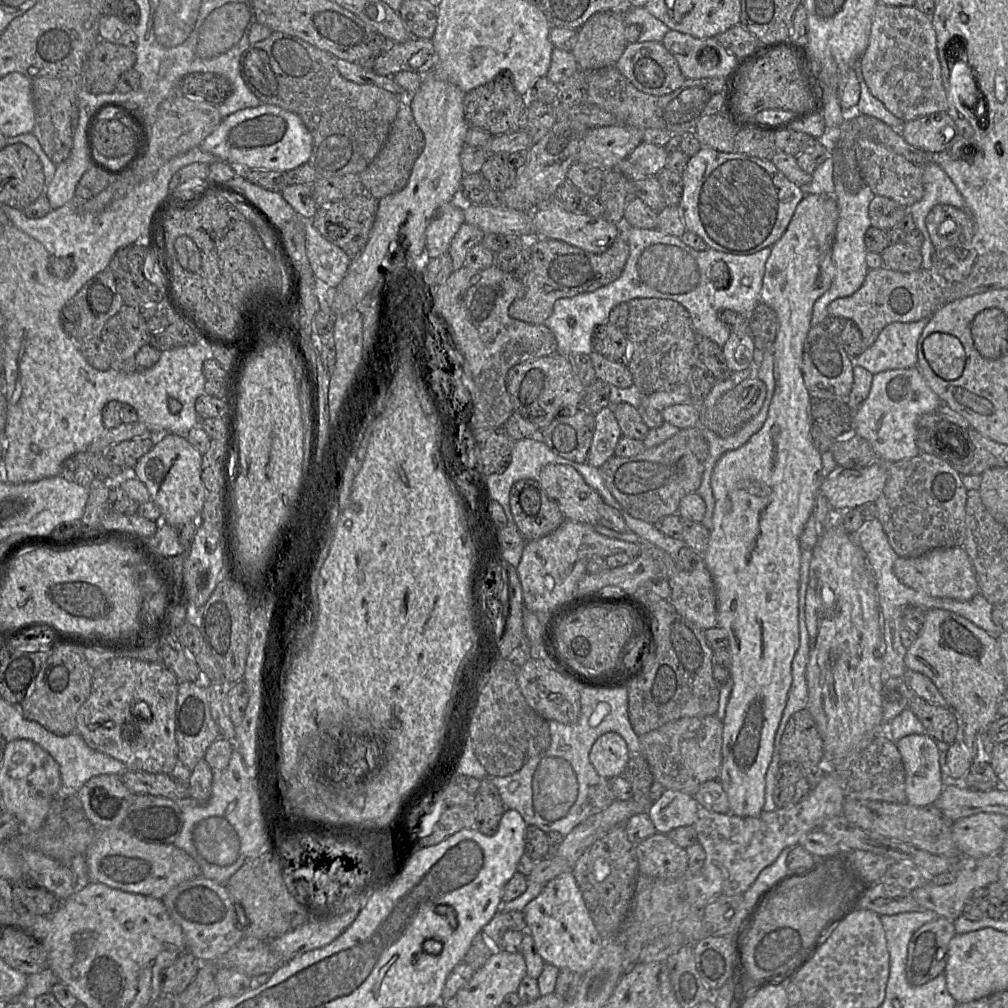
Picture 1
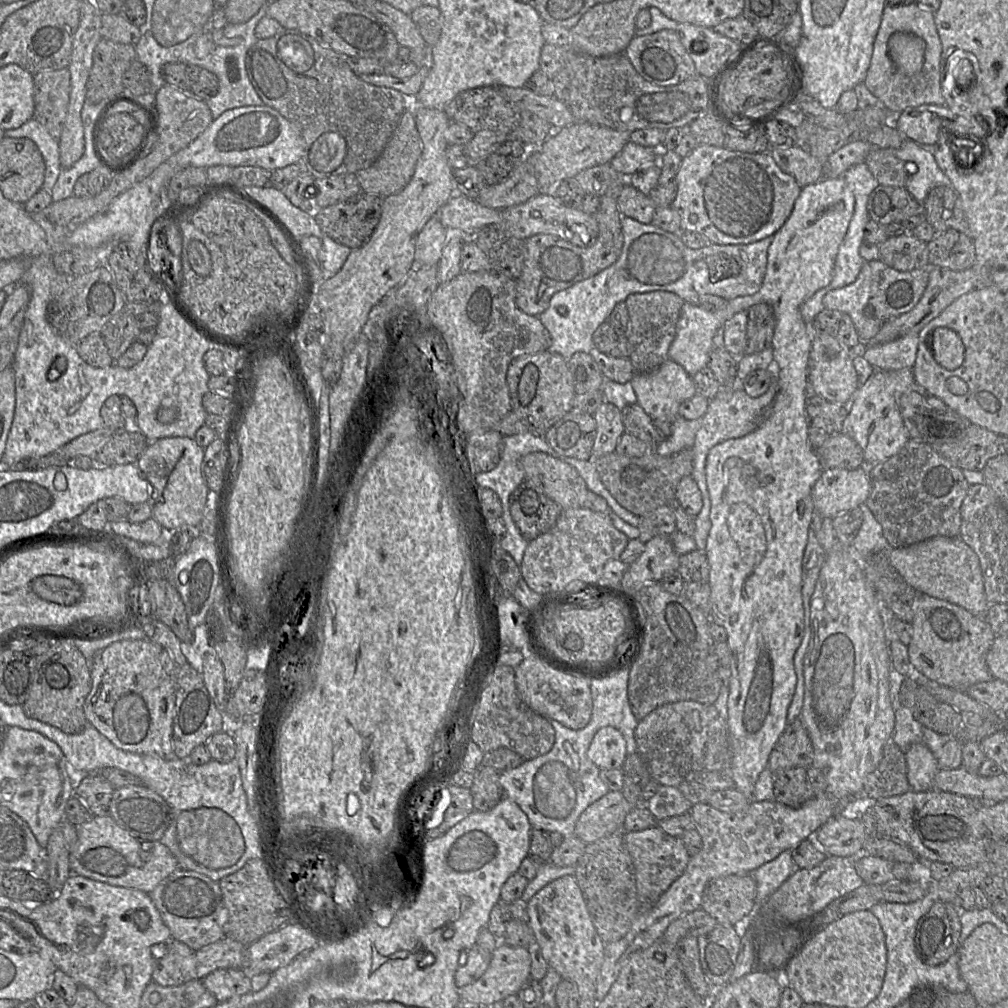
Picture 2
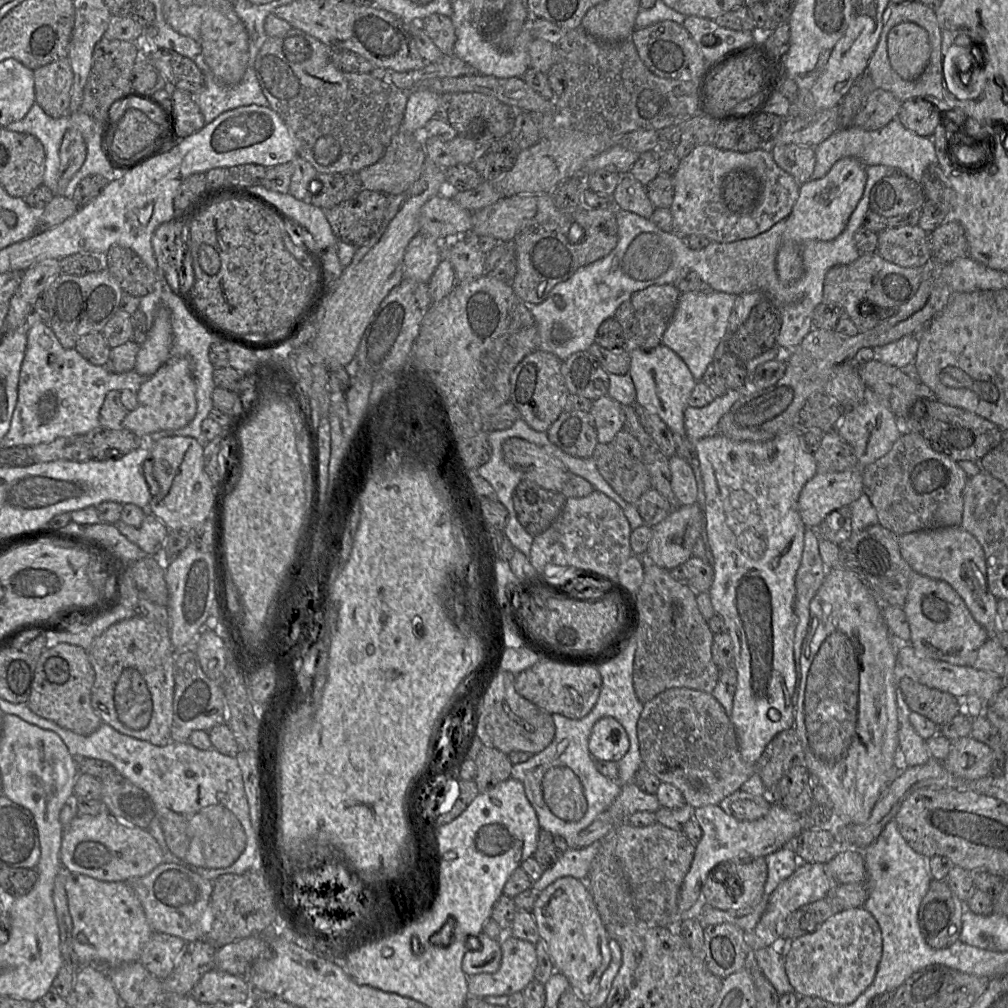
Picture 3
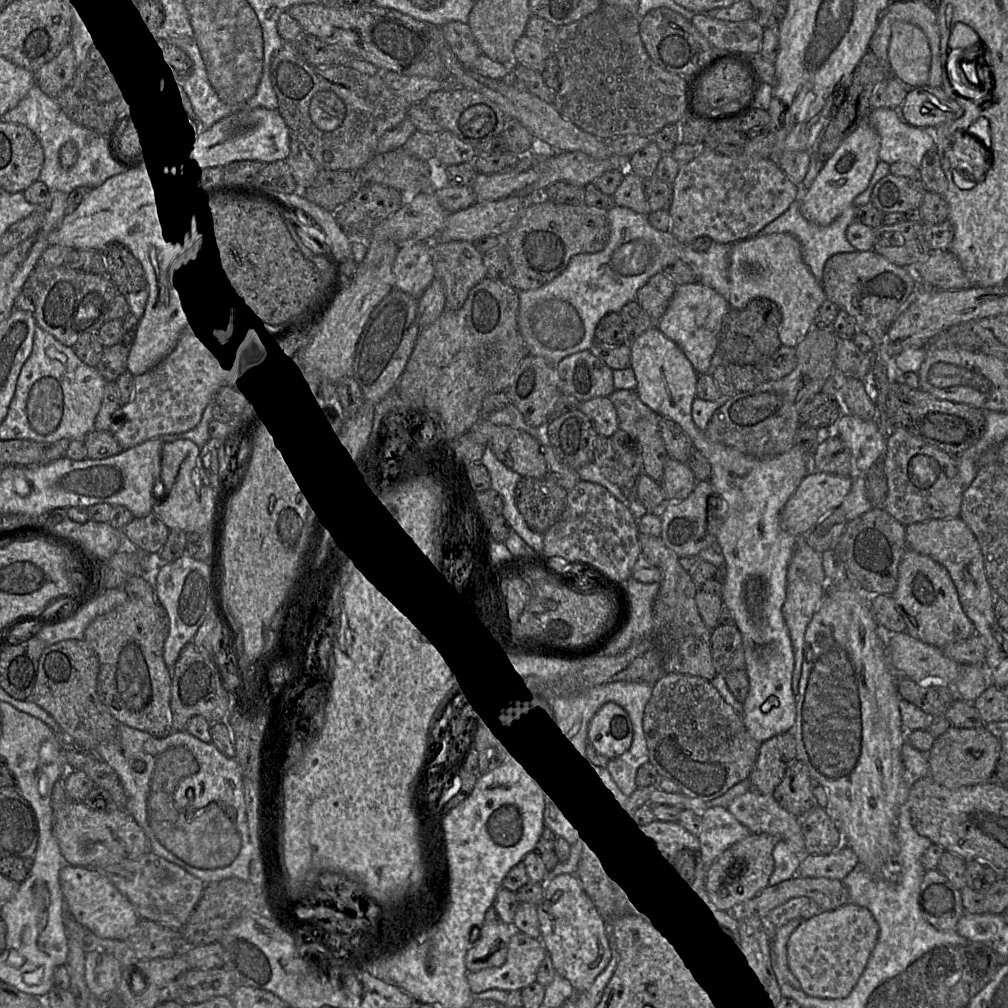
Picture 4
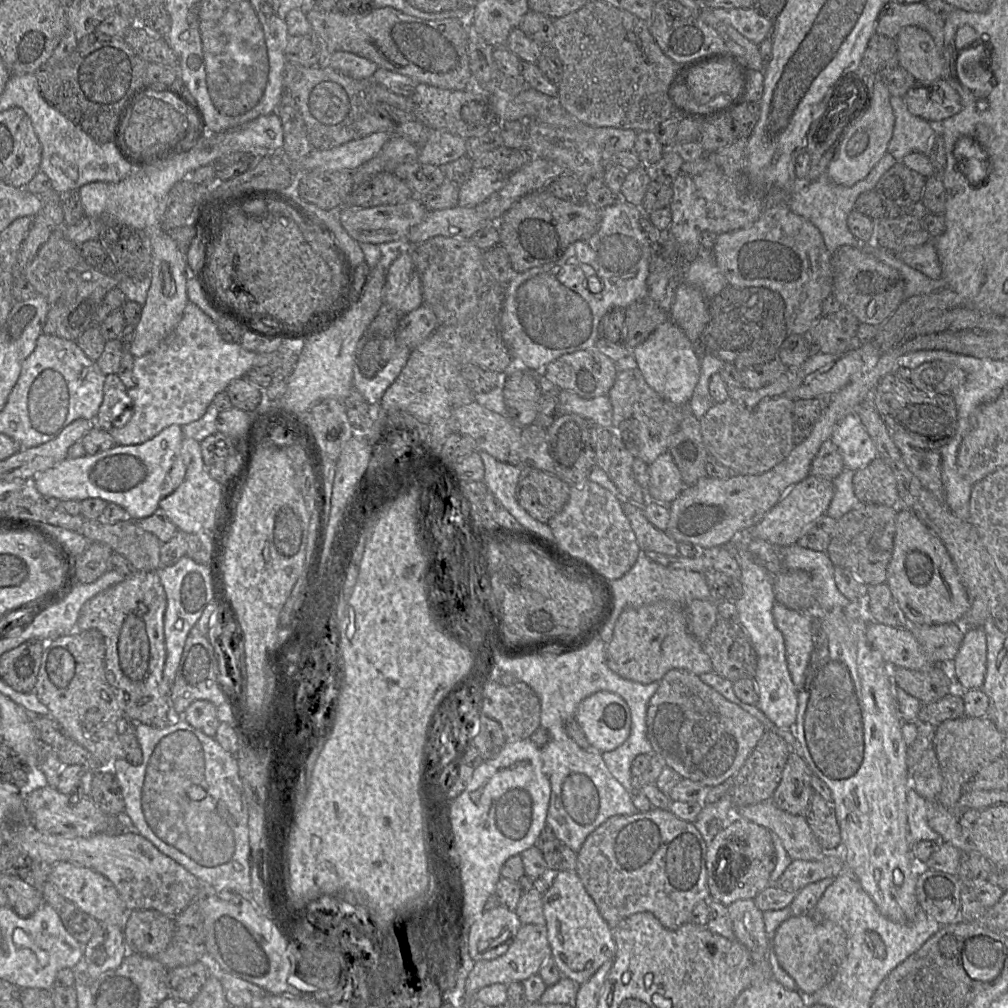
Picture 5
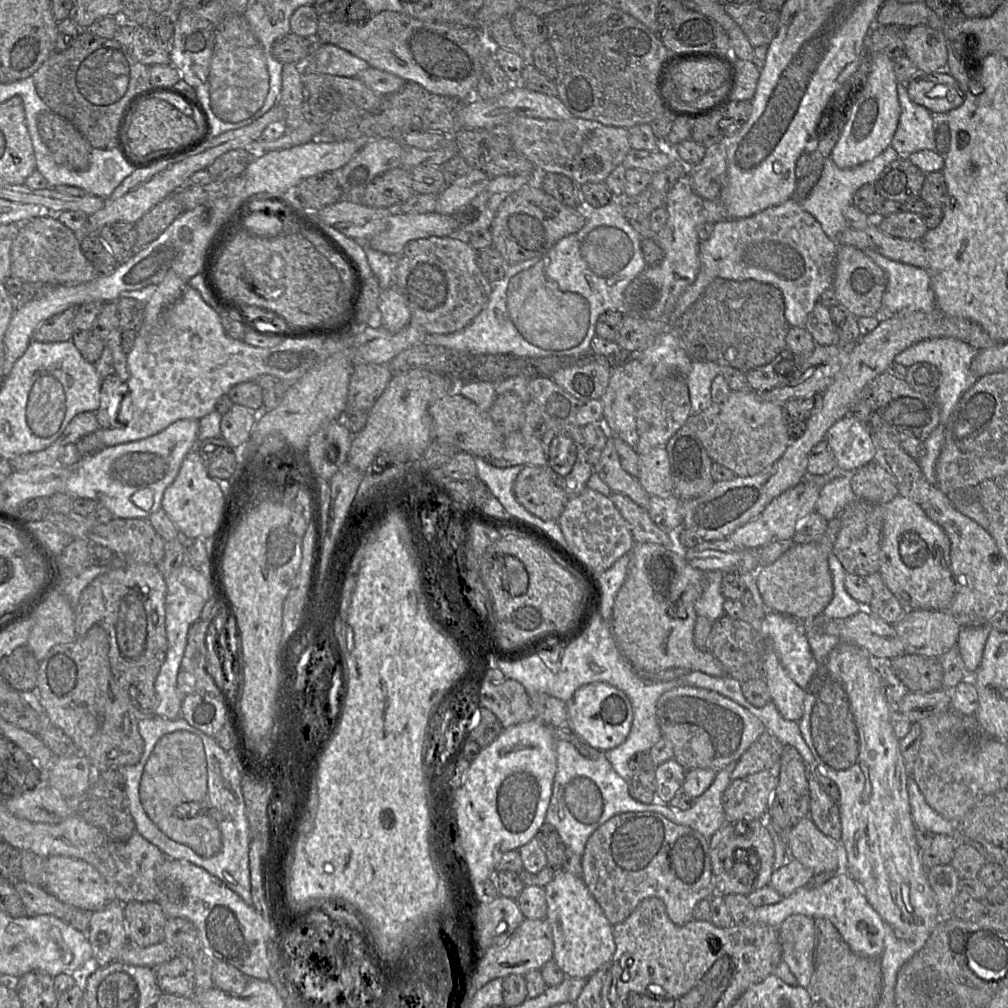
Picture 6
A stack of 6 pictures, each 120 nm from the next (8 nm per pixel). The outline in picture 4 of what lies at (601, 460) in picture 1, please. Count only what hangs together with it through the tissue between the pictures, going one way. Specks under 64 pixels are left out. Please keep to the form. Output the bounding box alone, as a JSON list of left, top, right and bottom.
[579,397,619,437]

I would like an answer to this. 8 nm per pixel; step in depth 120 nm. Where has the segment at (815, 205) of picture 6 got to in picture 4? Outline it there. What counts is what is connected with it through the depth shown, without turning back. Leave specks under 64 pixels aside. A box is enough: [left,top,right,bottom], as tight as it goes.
[756,161,890,284]

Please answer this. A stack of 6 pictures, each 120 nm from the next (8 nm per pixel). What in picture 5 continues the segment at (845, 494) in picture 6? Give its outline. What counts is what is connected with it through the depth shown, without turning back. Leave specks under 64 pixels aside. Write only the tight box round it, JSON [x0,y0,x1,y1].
[826,469,865,520]

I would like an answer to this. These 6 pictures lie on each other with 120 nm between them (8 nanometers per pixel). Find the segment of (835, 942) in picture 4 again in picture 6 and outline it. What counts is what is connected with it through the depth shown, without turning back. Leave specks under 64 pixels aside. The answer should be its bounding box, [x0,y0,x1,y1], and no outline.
[780,914,815,989]

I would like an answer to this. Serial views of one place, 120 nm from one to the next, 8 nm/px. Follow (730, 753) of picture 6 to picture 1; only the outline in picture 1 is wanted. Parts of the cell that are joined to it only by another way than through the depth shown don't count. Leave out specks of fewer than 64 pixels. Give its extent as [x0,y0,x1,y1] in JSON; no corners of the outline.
[639,715,723,796]

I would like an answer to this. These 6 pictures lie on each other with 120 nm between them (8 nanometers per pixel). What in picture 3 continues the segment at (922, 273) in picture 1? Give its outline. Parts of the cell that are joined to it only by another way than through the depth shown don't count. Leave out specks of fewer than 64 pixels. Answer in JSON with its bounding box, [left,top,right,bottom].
[824,252,921,332]

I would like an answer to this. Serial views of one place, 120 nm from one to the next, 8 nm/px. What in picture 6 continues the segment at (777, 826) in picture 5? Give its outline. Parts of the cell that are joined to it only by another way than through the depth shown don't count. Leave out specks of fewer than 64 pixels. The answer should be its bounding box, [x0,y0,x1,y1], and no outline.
[788,817,847,873]

